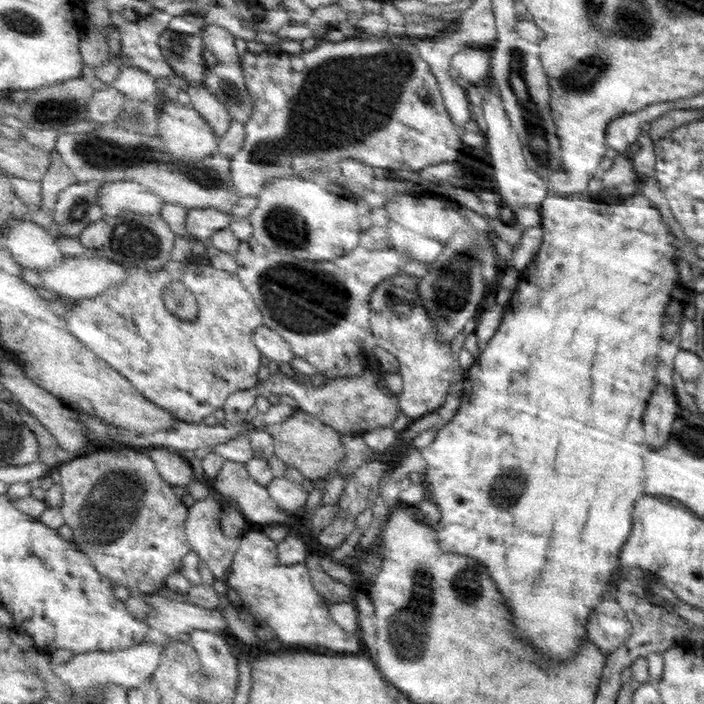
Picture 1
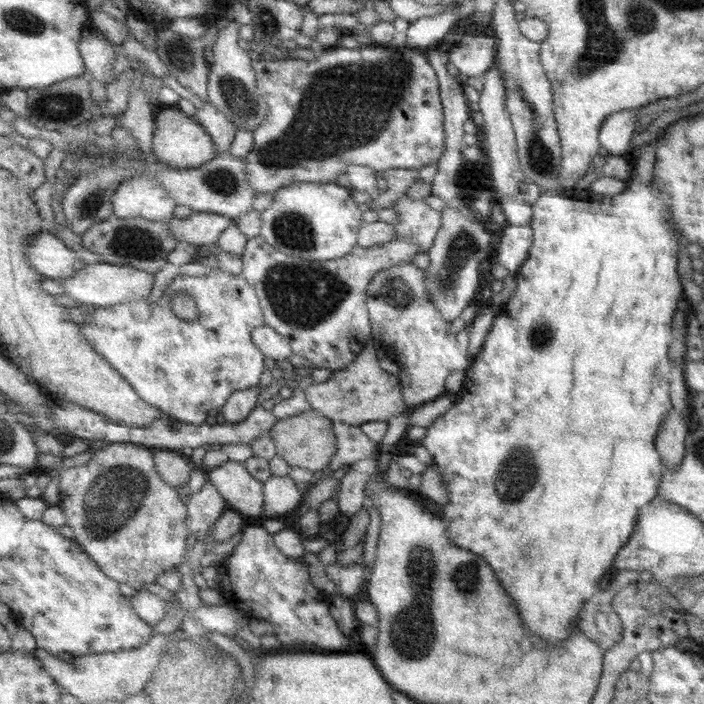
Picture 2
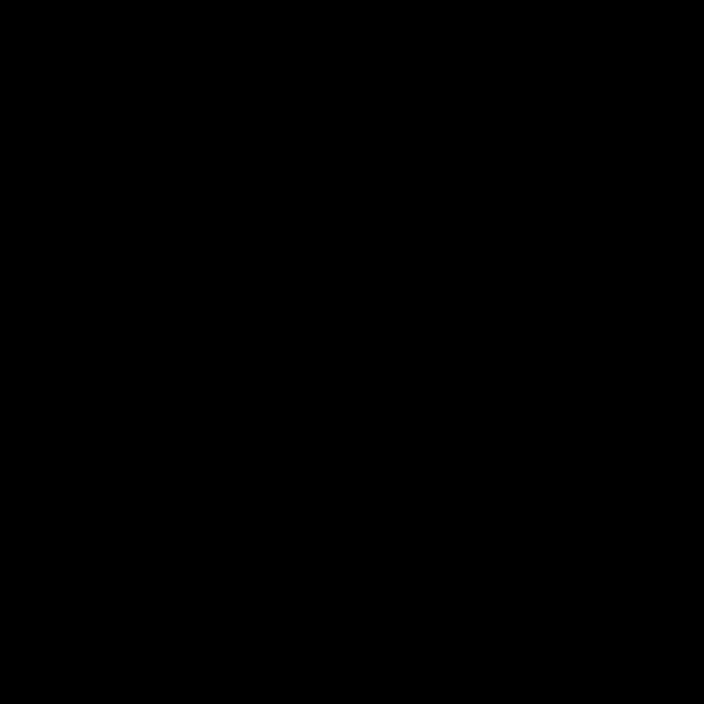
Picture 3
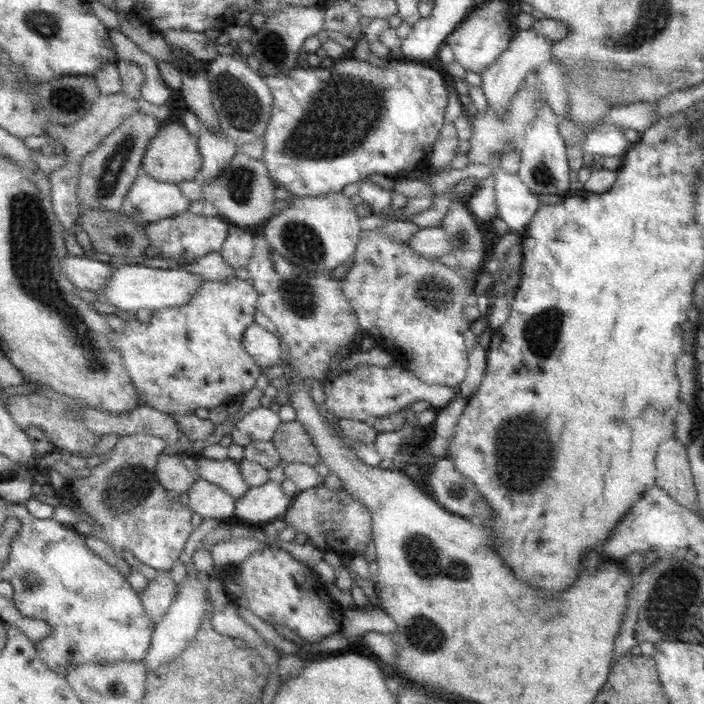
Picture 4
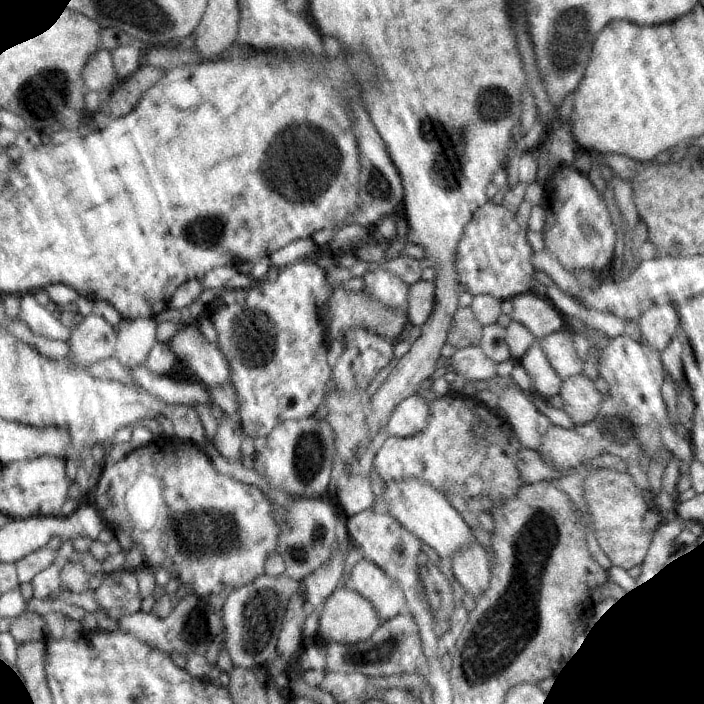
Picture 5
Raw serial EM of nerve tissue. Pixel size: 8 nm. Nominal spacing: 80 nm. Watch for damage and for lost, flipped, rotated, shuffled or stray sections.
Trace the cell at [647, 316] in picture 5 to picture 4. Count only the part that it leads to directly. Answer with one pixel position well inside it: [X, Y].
[159, 597]

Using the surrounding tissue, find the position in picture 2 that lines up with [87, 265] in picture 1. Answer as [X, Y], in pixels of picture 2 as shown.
[90, 269]

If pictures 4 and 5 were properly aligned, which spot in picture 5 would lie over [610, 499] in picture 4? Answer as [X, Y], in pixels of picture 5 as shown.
[279, 59]

